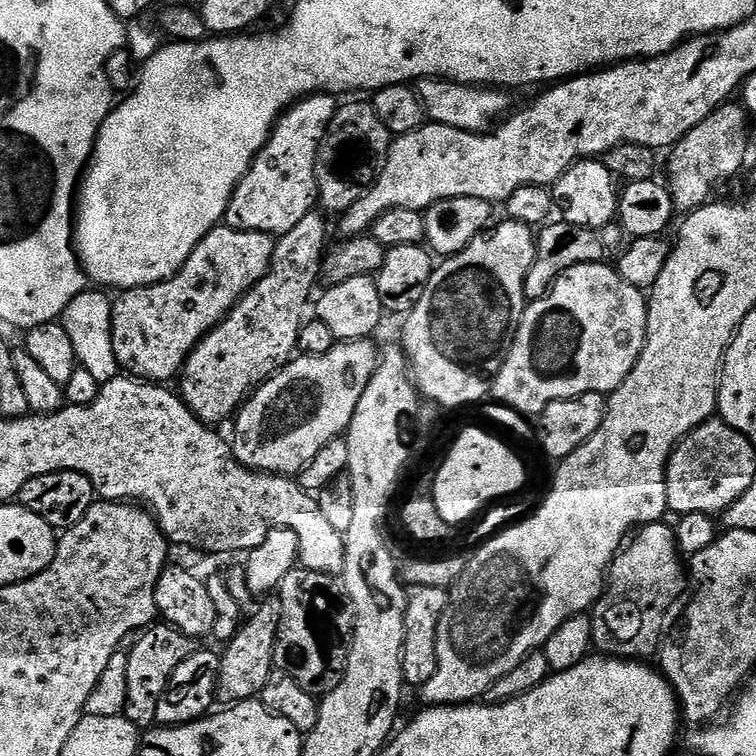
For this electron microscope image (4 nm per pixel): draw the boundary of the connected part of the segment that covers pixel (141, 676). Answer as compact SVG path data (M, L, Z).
M163 622L153 623L147 630L141 631L135 640L136 645L127 649L126 706L123 716L135 728L148 730L156 724L158 698L162 698L162 690L166 690L170 678L174 678L174 670L178 670L186 658L198 651L198 644L193 637L183 636L177 628Z

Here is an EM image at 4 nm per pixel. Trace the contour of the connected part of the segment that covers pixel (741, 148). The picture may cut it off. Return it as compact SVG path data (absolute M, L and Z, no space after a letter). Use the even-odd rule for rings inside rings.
M739 103L721 104L705 120L698 122L698 126L694 126L694 130L687 132L679 142L672 145L667 153L669 156L666 183L677 213L687 214L695 208L704 207L713 199L712 191L719 184L726 183L731 176L736 176L743 170L744 159L748 156L748 123L750 123L750 117Z

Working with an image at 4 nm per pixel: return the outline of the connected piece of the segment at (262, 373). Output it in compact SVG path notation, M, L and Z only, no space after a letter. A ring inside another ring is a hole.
M313 210L306 214L305 218L302 218L300 222L296 226L294 226L294 230L290 230L286 235L279 237L276 240L276 249L274 250L274 254L272 255L272 261L270 262L270 266L268 267L268 272L262 277L258 283L255 284L253 288L251 288L247 294L243 298L237 302L237 304L232 307L226 315L224 315L223 320L220 321L219 324L216 325L215 328L209 330L204 337L200 339L199 344L197 344L196 349L192 351L188 357L186 358L186 362L184 363L183 368L180 370L180 374L178 377L179 383L184 383L185 388L179 389L178 395L181 400L184 401L185 406L192 411L203 424L209 426L220 426L216 424L220 424L224 419L235 417L238 409L243 405L244 401L248 399L249 396L252 395L253 392L256 391L257 388L260 387L264 381L269 380L272 376L275 376L277 372L280 371L281 368L284 367L285 364L289 363L293 359L294 353L297 351L296 343L298 342L298 334L300 333L300 325L305 323L306 315L304 316L304 307L309 304L313 299L312 290L316 284L318 284L319 278L321 277L321 268L322 261L324 261L325 255L327 253L329 244L328 244L328 224L326 221L325 213L320 210Z

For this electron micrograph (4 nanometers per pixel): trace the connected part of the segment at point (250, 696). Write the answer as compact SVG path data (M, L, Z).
M275 611L272 612L256 612L252 616L252 621L245 623L236 632L233 640L227 641L225 652L219 653L220 658L220 681L216 683L216 700L224 706L233 704L241 704L244 700L254 700L259 697L260 691L266 686L269 676L274 672L274 646L276 645L276 629L274 625L277 623L278 616Z

